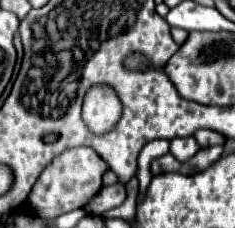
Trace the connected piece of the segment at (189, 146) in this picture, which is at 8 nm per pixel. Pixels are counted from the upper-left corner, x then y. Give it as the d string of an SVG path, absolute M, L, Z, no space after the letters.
M176 137L170 141L170 153L178 159L178 161L188 161L190 157L194 157L194 153L198 151L198 143L194 137Z

